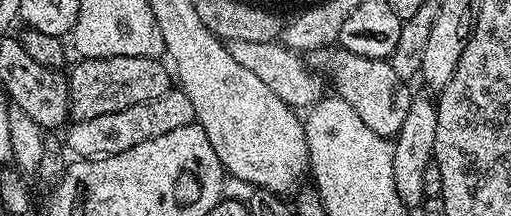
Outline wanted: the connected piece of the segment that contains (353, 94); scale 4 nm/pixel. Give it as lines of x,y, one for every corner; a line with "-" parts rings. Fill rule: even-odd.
339,48
338,62
331,67
330,73
334,76
334,81
338,84
336,96
344,99
360,119
376,135
393,139
404,127
404,119
408,116
412,92
408,86
407,78
396,75
396,71
390,66
389,60
364,59
364,55
352,55
347,49

